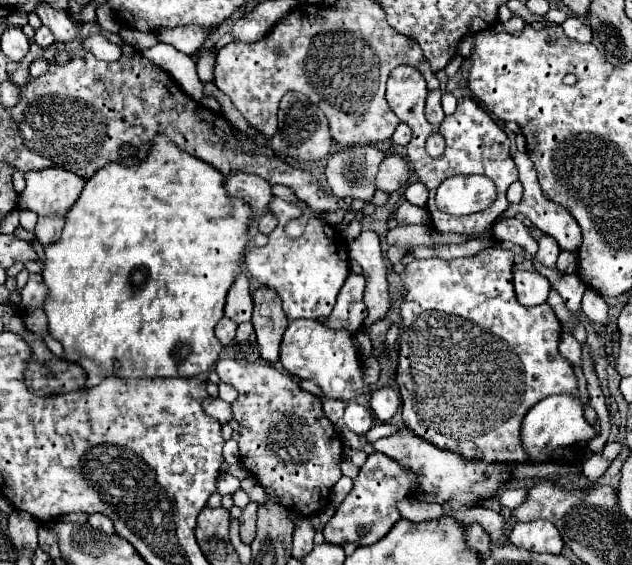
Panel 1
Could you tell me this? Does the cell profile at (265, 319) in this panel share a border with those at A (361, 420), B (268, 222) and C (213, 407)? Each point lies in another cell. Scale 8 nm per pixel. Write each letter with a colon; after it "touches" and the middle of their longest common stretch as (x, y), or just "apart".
A: apart
B: apart
C: apart

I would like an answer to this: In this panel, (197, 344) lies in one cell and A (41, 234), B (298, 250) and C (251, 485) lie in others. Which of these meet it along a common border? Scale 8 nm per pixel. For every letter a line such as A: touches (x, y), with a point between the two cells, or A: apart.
A: touches (59, 237)
B: touches (244, 256)
C: apart

